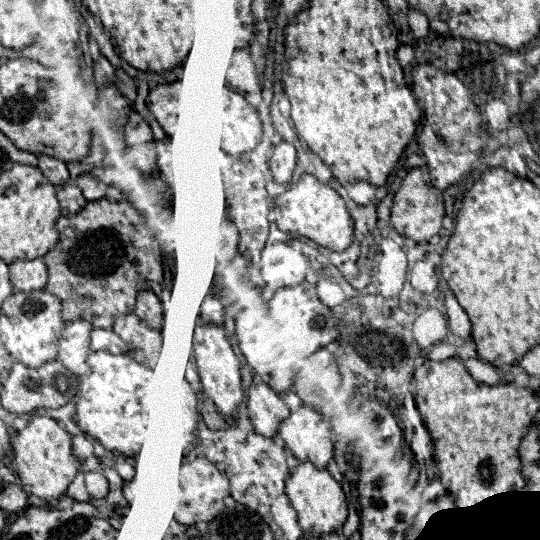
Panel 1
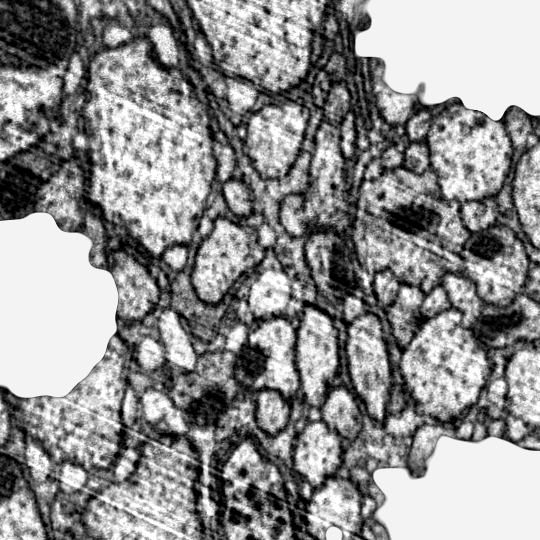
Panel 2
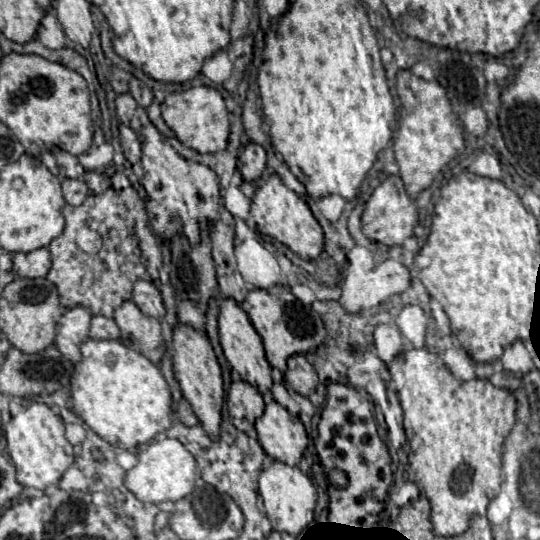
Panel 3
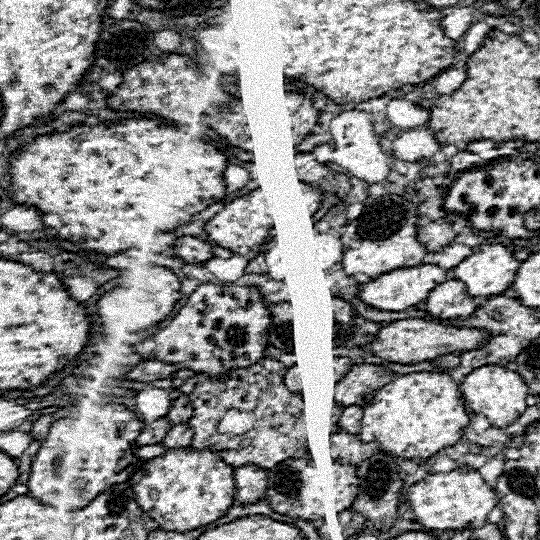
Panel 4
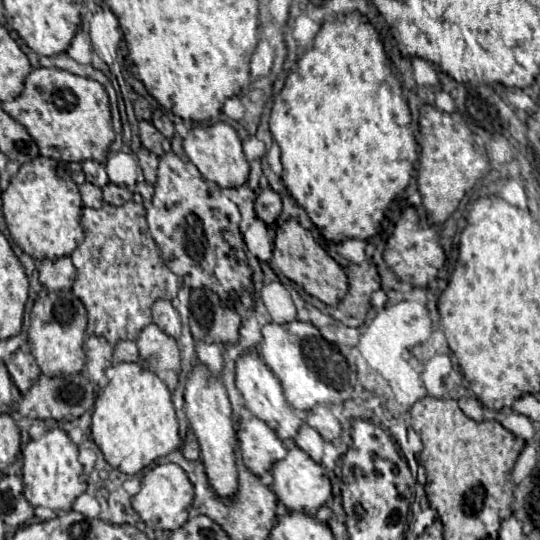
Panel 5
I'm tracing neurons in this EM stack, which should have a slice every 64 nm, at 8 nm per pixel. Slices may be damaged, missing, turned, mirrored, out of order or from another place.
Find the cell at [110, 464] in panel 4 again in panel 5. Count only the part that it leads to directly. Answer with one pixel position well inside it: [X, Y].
[69, 115]

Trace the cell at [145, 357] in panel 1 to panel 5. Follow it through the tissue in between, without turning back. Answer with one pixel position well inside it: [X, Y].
[157, 352]

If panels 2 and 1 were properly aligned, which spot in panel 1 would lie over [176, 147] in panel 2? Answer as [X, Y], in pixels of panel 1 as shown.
[323, 96]

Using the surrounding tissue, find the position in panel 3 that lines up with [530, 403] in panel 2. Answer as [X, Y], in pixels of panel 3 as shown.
[50, 460]

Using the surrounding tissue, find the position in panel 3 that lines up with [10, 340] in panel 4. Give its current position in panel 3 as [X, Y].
[156, 17]

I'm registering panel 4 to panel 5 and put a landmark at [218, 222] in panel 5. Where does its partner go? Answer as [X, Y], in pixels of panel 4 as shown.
[218, 305]

